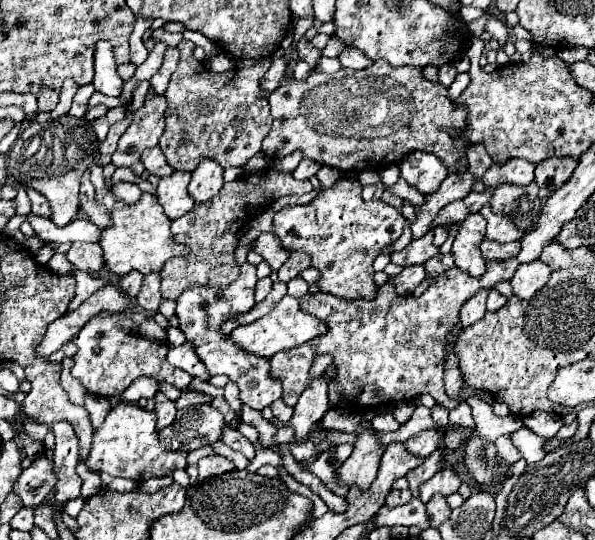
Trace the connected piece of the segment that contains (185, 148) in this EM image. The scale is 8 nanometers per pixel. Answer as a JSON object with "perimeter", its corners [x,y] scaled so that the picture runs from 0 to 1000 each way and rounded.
{"perimeter":[[[303,76],[299,91],[303,113],[276,172],[282,198],[269,276],[296,317],[326,317],[346,291],[366,298],[376,313],[407,309],[437,280],[440,257],[454,246],[461,224],[447,172],[437,165],[437,143],[454,128],[457,113],[440,109],[424,124],[360,135],[323,106],[323,76]]]}

